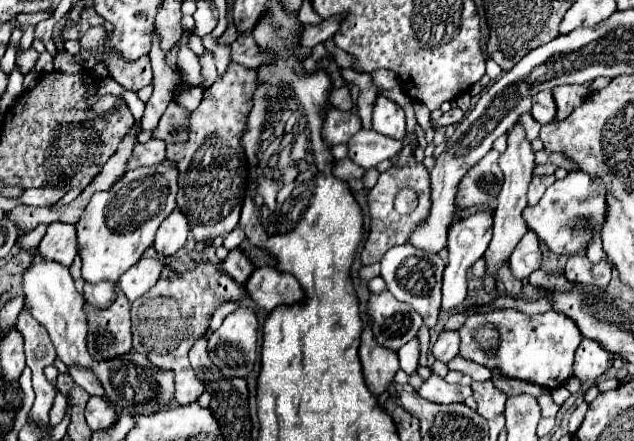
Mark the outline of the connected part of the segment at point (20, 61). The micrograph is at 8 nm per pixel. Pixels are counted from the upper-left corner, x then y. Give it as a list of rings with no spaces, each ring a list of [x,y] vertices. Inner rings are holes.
[[[18,49],[16,51],[16,67],[20,69],[20,73],[22,75],[26,75],[28,71],[32,71],[34,69],[34,59],[38,57],[38,53],[34,51],[34,49],[30,49],[30,51],[22,51],[22,49]]]

